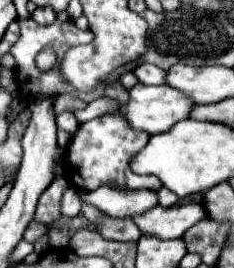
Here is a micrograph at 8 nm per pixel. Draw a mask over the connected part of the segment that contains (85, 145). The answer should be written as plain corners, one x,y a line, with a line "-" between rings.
102,115
88,123
78,125
76,133
70,139
64,155
64,177
78,191
94,191
100,185
124,187
124,189
152,189
158,191
162,187
160,179
152,175
136,175
130,171
130,157
136,155
148,143
148,133
132,131
120,119
120,115

